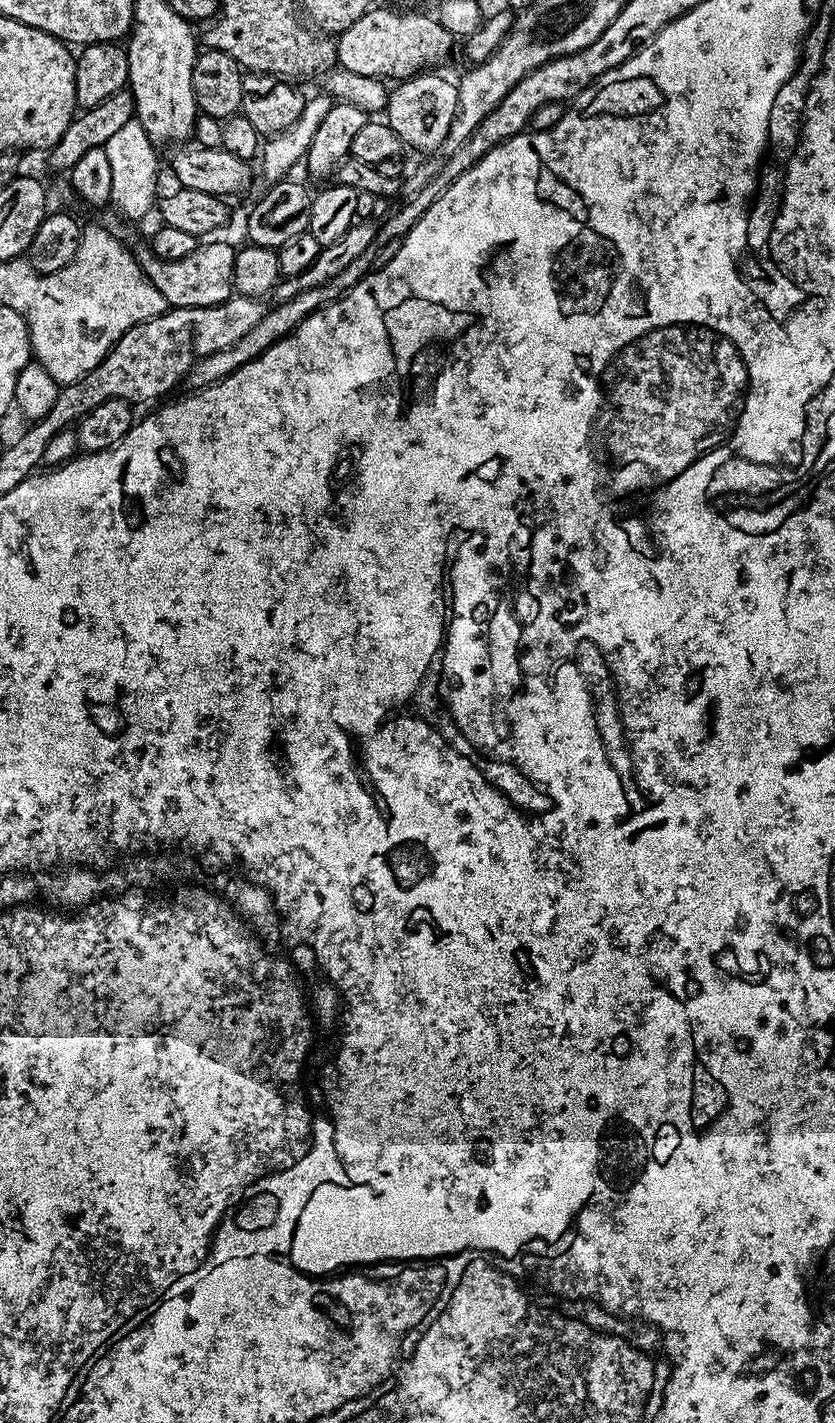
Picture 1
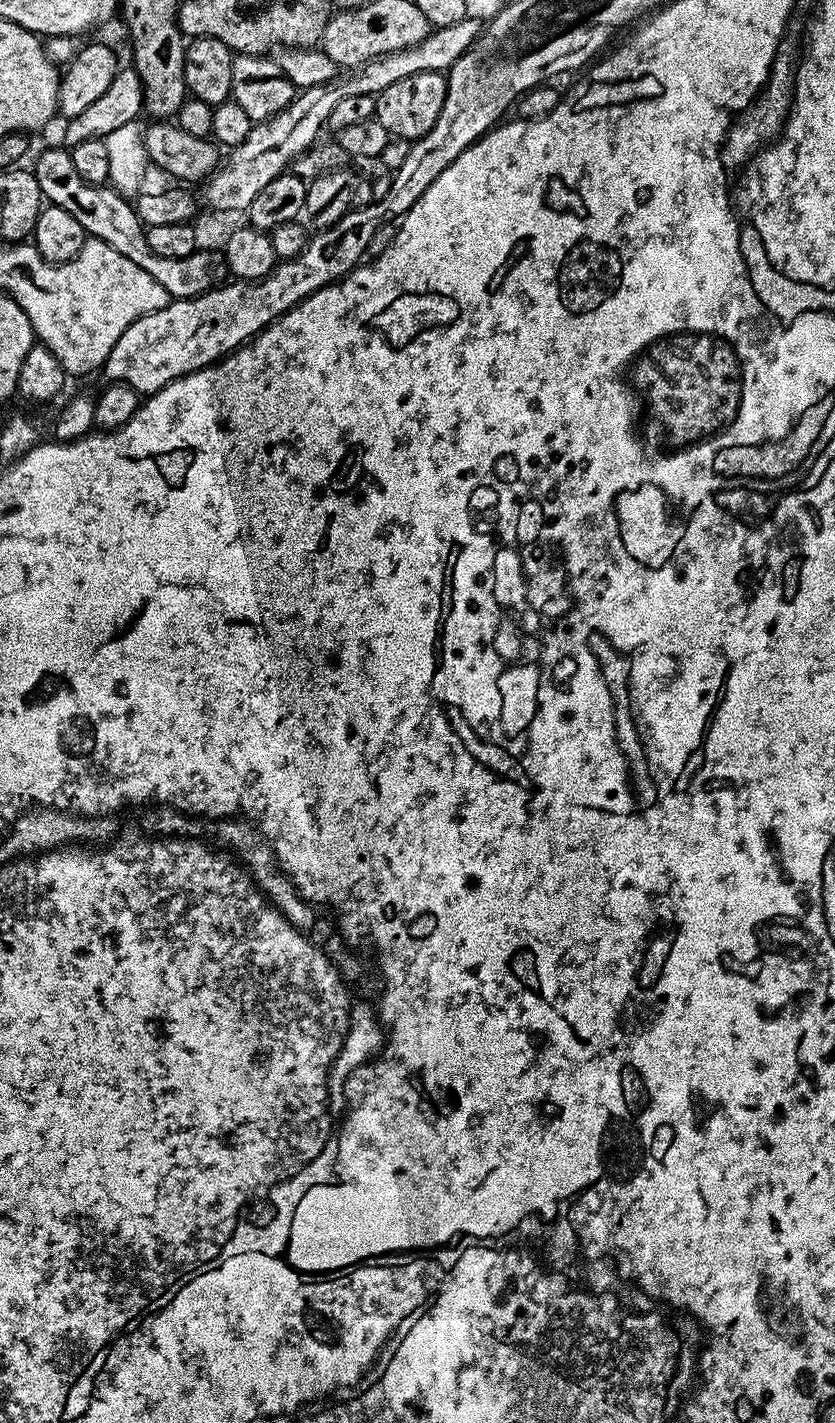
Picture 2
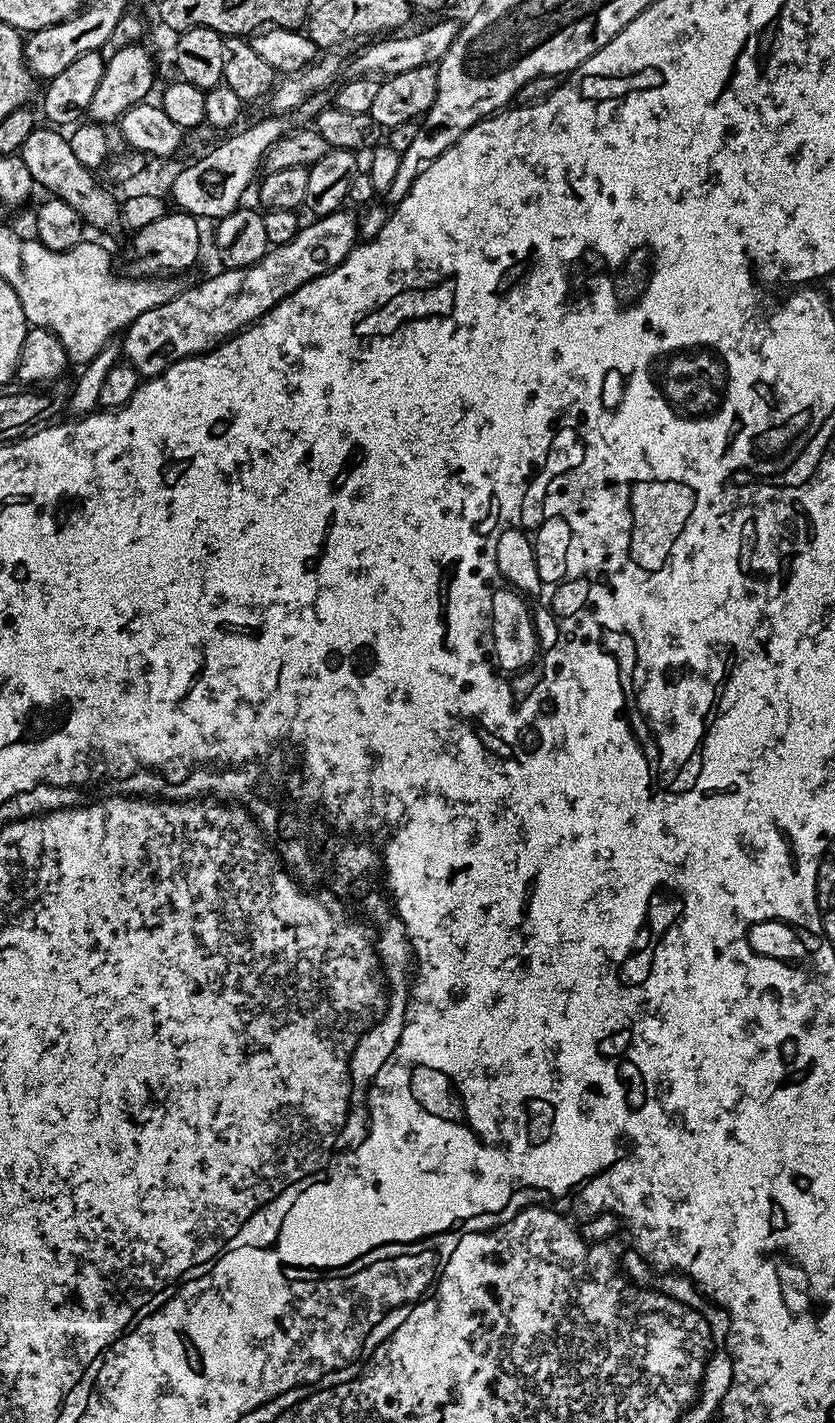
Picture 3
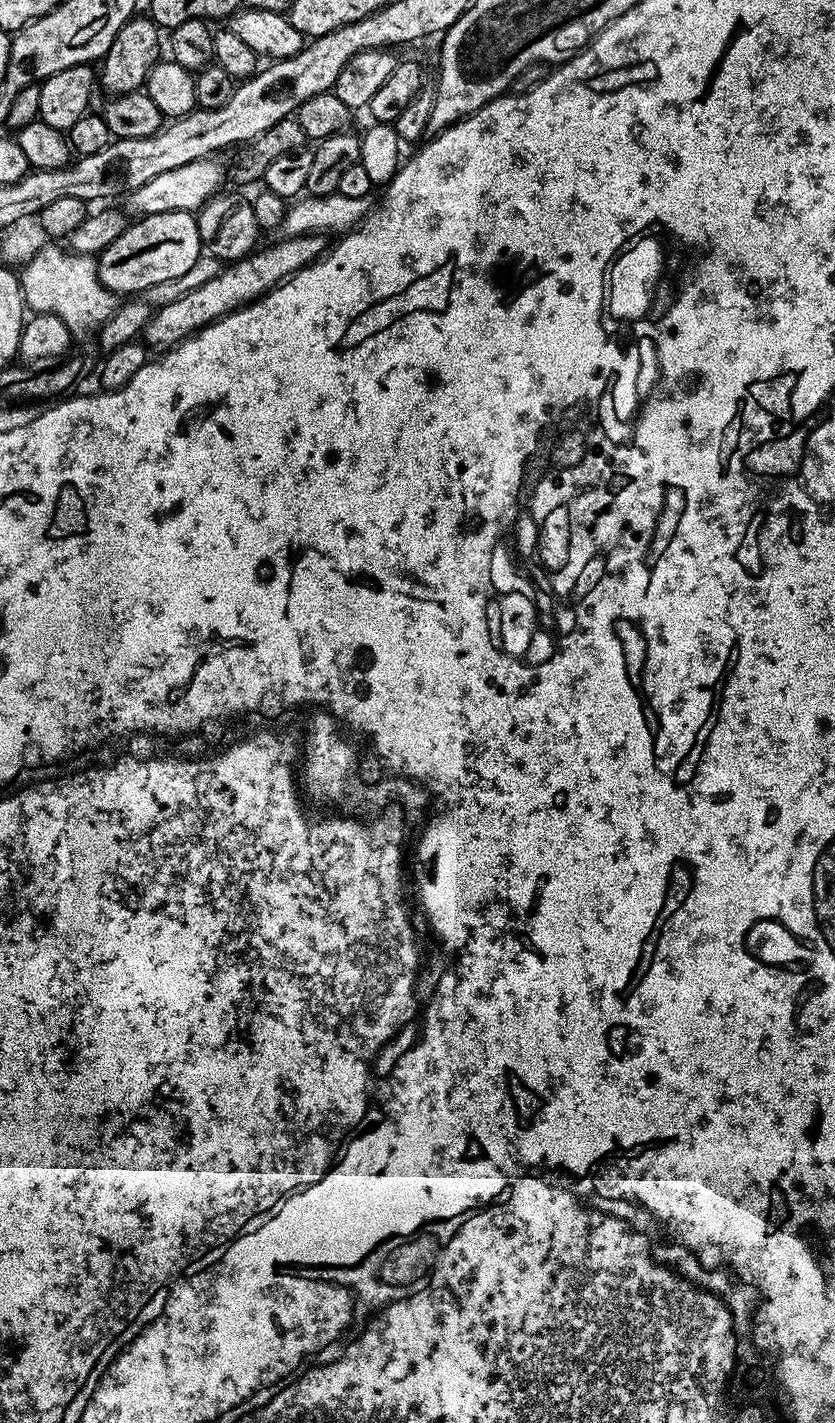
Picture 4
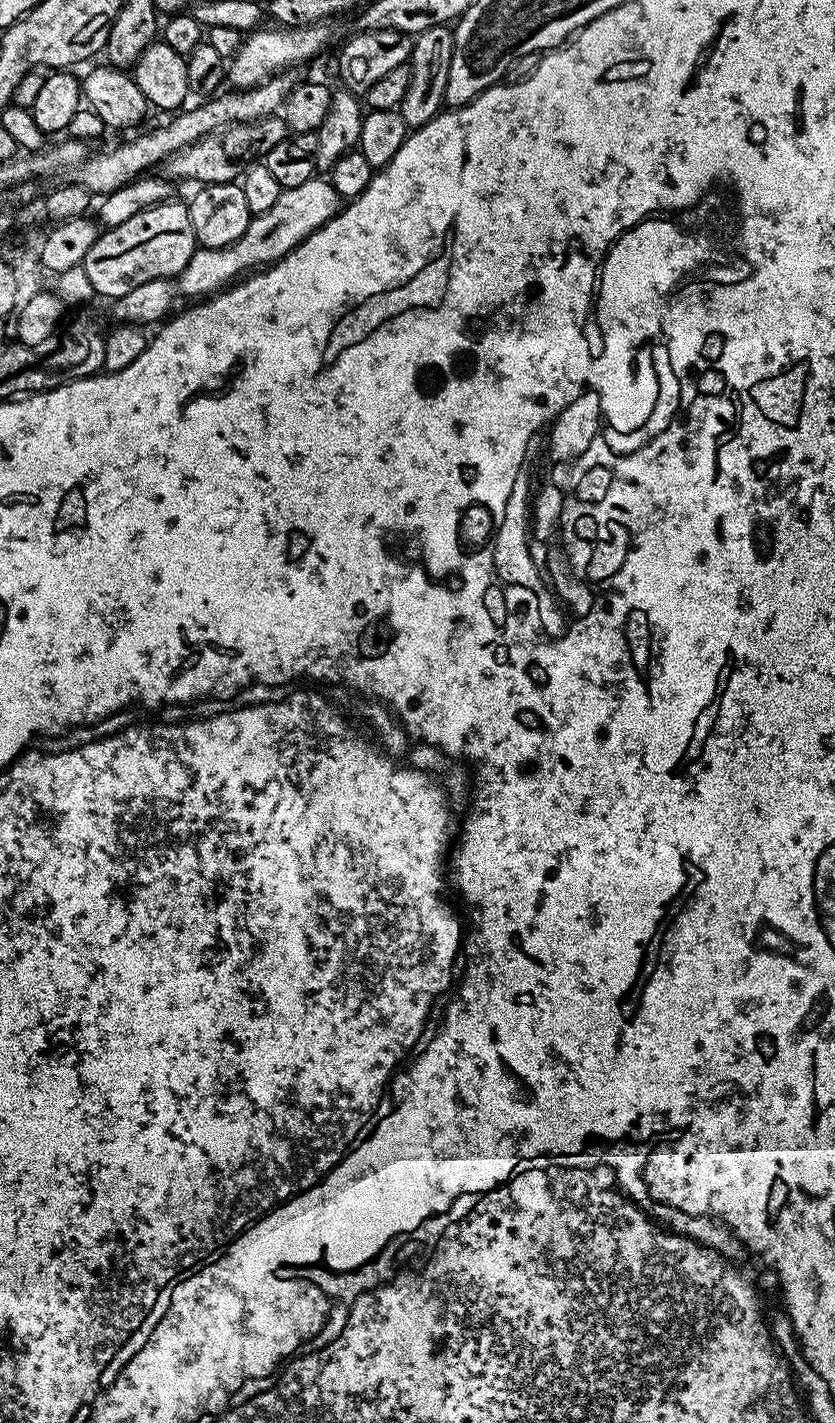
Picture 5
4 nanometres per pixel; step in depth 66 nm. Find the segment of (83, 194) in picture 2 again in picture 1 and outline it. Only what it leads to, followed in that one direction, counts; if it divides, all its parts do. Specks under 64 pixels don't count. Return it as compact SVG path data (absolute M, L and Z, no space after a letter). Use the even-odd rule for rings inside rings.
M223 242L197 243L186 258L164 260L156 255L147 243L134 248L134 255L141 270L148 275L155 288L166 298L169 308L201 308L216 306L231 300L236 292L234 268L236 266L237 249Z

